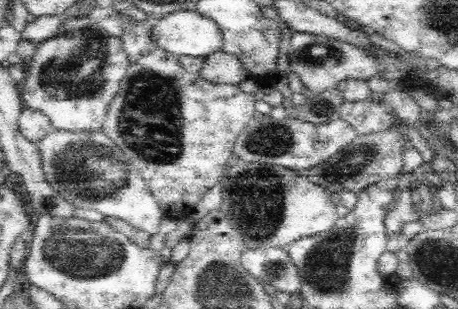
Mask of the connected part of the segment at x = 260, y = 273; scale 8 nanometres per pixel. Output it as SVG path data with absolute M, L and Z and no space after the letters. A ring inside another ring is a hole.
M277 247L246 248L242 255L242 266L259 282L268 281L286 293L300 291L300 276L296 265L292 262L289 250Z

